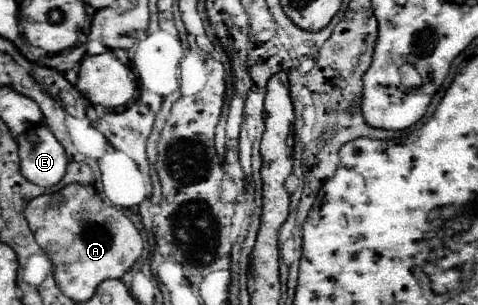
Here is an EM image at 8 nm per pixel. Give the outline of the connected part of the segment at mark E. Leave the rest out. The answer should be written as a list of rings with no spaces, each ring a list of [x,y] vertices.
[[[45,125],[29,129],[17,143],[23,177],[41,187],[53,187],[63,179],[69,161],[63,145]]]

